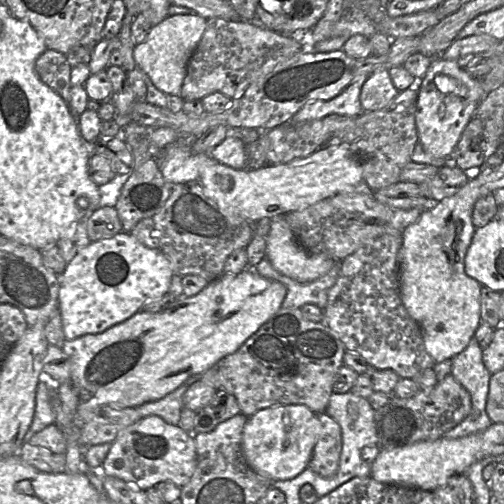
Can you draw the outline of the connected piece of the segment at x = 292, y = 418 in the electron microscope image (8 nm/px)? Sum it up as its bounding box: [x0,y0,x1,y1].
[242,405,321,481]

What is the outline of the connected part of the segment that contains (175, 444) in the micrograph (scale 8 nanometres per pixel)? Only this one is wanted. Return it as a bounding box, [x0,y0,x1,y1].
[101,417,197,492]

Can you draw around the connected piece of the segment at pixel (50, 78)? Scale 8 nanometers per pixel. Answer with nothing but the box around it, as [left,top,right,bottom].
[35,49,72,103]

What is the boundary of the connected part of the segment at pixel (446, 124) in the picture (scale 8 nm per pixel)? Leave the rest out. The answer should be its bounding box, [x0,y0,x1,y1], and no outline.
[415,57,483,158]

